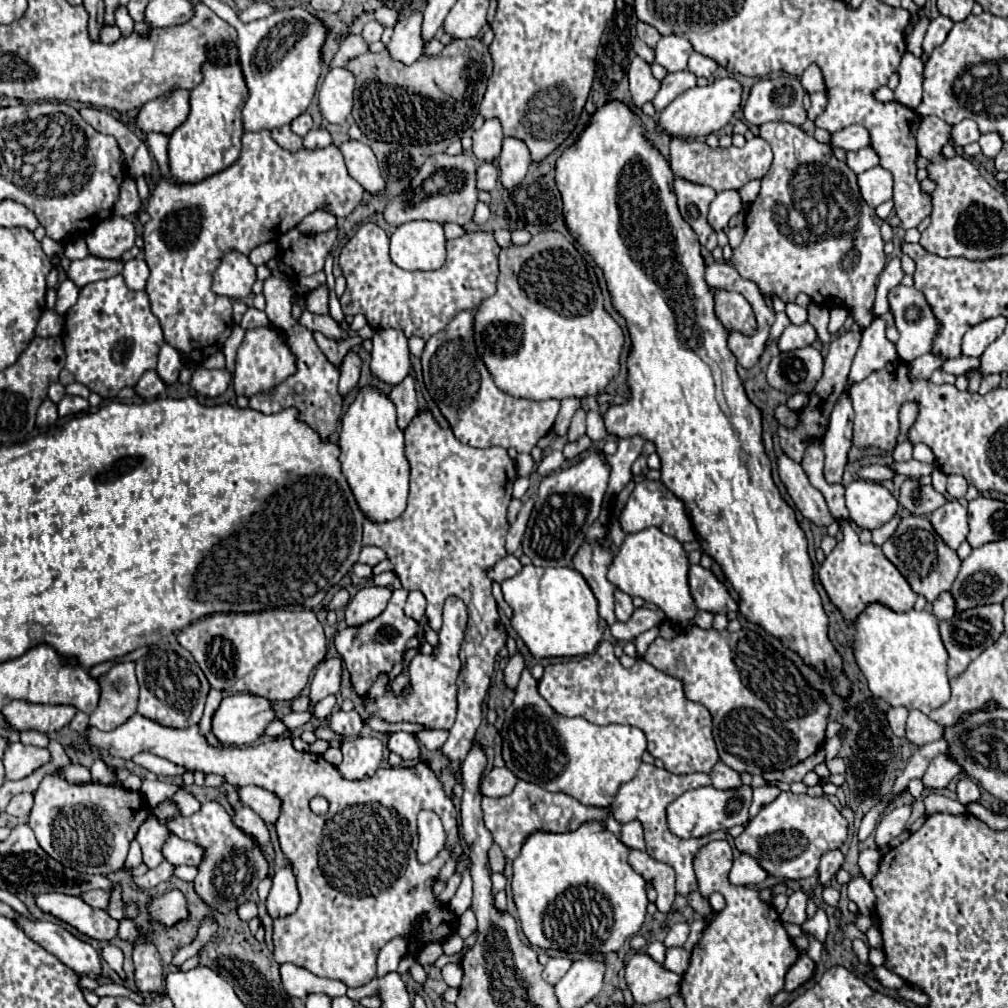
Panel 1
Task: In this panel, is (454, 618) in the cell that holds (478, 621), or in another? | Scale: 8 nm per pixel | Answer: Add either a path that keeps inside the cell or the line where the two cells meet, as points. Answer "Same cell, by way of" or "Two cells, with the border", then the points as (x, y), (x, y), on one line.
Two cells, with the border (439, 634), (443, 626), (442, 612), (445, 601), (450, 596), (457, 596), (468, 607), (465, 642)

